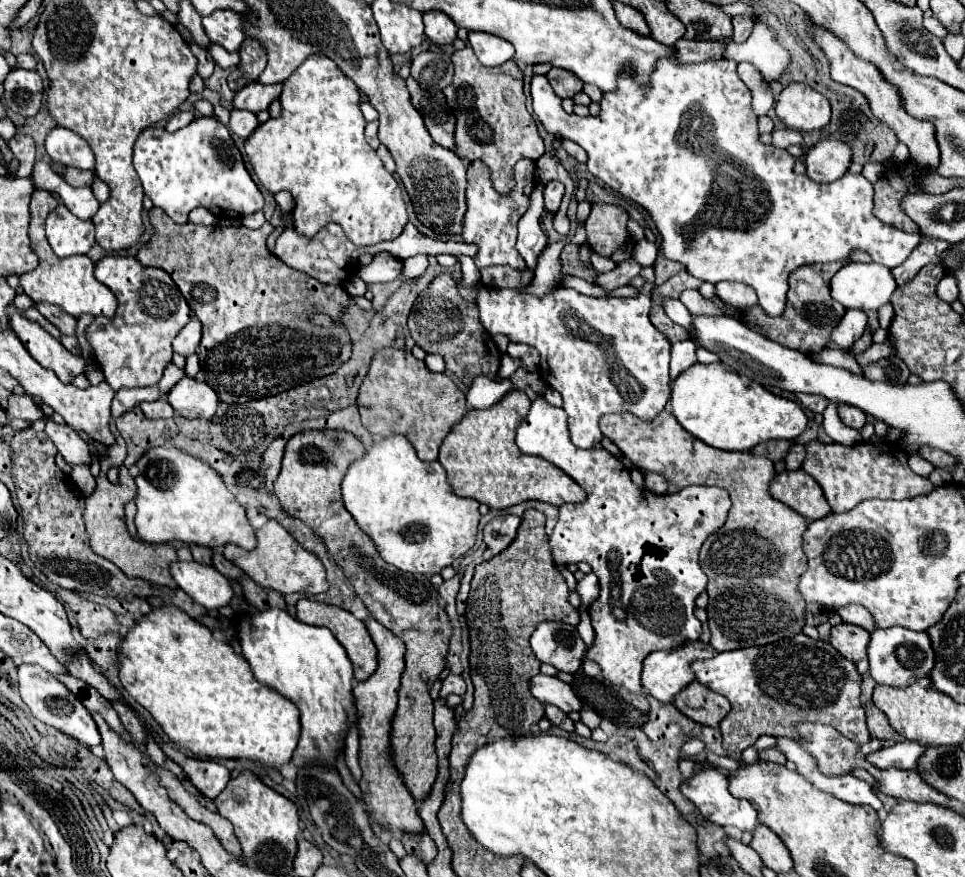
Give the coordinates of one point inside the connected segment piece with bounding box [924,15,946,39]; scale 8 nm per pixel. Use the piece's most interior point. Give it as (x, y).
(930, 23)

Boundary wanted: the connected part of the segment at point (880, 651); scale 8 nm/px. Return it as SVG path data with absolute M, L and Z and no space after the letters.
M890 627L890 629L876 629L872 631L868 643L868 661L870 661L870 677L880 685L890 687L906 687L912 685L916 679L928 677L934 667L934 649L930 645L928 633L910 631L904 627Z

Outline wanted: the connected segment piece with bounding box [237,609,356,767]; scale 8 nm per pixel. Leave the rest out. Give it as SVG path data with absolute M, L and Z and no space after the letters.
M282 609L244 615L237 630L242 655L250 663L256 679L284 699L290 699L300 711L302 733L292 763L296 767L312 763L336 767L336 757L346 747L346 733L356 721L352 699L354 675L344 647L334 639L330 629L306 625Z

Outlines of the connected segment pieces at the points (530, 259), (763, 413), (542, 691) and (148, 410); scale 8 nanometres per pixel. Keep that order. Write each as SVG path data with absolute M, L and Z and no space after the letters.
M538 184L530 195L530 207L517 225L516 249L526 265L535 270L538 255L547 245L547 237L540 227L540 215L544 211L543 185Z
M696 363L690 369L686 369L676 381L672 381L670 409L672 409L674 417L678 419L678 423L688 433L698 437L706 445L712 445L712 447L718 447L724 451L750 451L758 443L772 441L772 439L794 441L798 435L804 433L804 429L808 425L808 417L796 401L770 393L758 381L752 381L744 375L738 375L738 373L730 371L728 367L724 367L722 363L708 363L708 365Z
M536 675L530 683L530 691L532 695L544 703L544 705L556 705L558 709L562 709L564 713L570 711L580 711L582 709L582 701L578 699L578 695L574 693L572 685L556 679L556 677L548 677L548 675Z
M160 397L158 401L152 401L152 403L142 403L140 409L148 419L160 419L160 417L168 419L168 417L174 415L174 409L166 401L166 397Z

